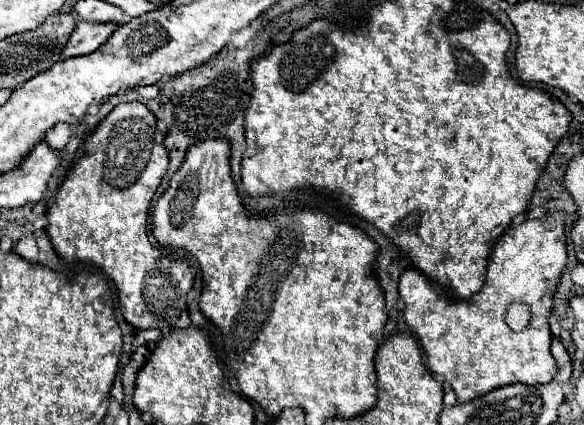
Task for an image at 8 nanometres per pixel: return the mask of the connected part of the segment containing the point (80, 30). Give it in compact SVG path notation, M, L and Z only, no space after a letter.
M81 21L77 29L71 33L71 39L61 53L63 59L93 53L97 47L101 47L107 41L107 37L113 35L117 27L119 25L89 25L89 21Z

